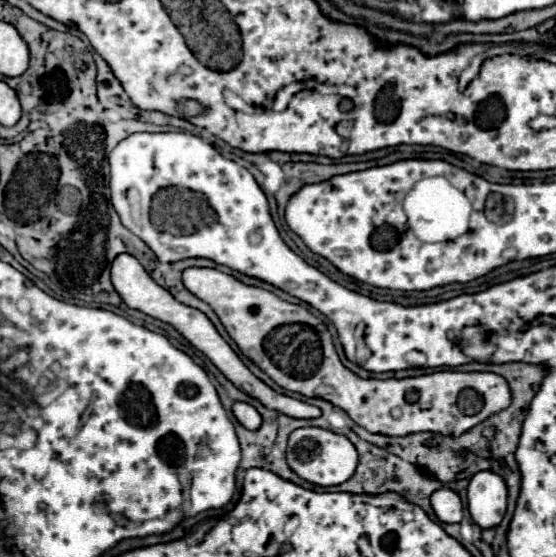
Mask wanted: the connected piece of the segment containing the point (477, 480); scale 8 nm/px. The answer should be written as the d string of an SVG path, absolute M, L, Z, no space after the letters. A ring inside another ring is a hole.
M481 470L471 478L471 484L467 490L469 490L467 504L469 504L471 518L481 528L497 526L507 510L505 480L491 470Z

